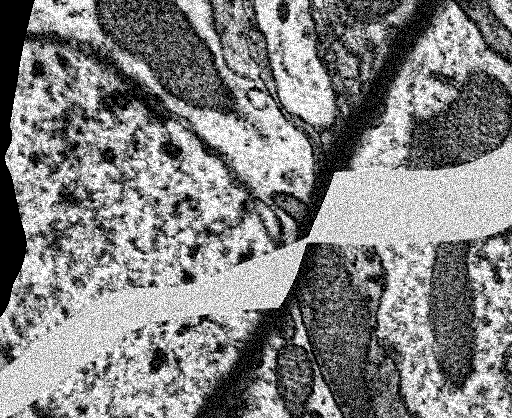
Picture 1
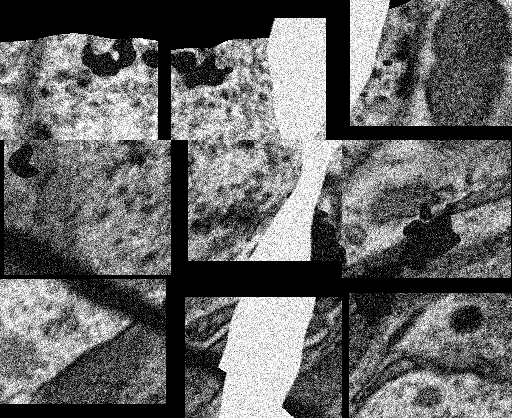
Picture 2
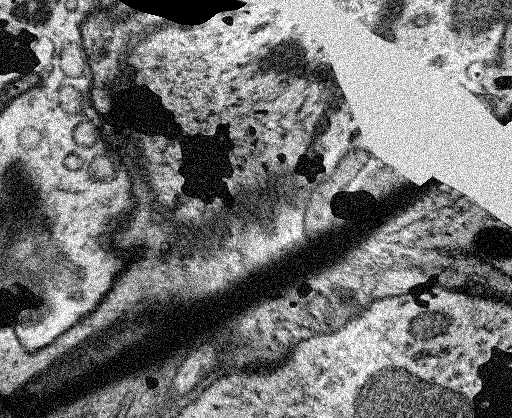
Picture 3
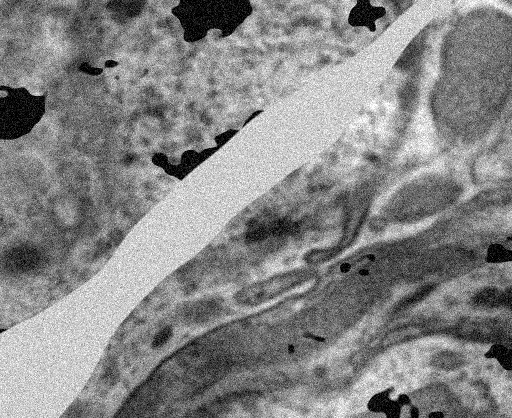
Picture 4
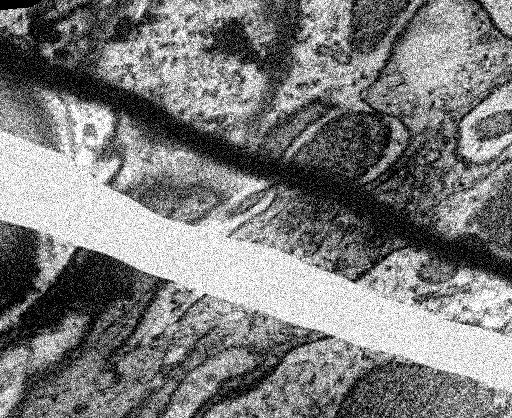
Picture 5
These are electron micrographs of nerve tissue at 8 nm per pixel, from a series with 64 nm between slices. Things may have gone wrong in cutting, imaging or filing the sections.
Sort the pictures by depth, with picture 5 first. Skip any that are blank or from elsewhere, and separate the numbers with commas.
5, 3, 4, 2, 1

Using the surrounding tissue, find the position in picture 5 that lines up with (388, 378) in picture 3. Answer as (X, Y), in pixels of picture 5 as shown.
(375, 367)

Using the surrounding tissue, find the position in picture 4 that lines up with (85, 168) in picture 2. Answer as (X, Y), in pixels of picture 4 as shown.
(104, 112)

